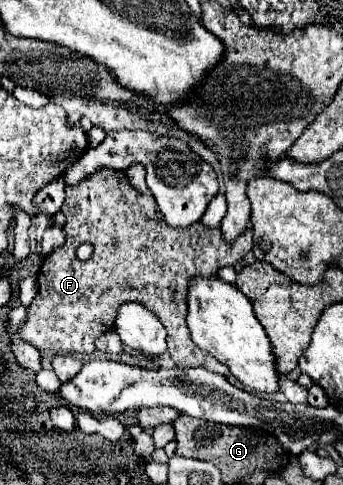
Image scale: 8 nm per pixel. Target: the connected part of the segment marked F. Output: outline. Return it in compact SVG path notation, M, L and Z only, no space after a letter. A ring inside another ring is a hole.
M98 169L96 173L92 173L88 179L84 179L84 181L80 181L76 187L66 187L66 199L64 199L64 205L62 205L62 211L64 211L64 215L66 215L66 225L64 225L64 231L66 231L66 243L62 245L62 247L58 247L54 253L50 253L48 257L46 257L46 261L42 263L42 269L40 269L40 275L38 275L38 289L40 289L40 293L36 295L36 299L34 299L34 303L28 307L28 317L26 317L26 321L20 325L20 335L26 339L26 341L30 341L32 345L36 345L40 351L48 351L48 349L54 349L54 351L64 351L64 353L92 353L96 347L94 347L94 341L96 341L96 337L100 337L102 333L106 333L106 331L110 331L112 327L114 327L114 317L116 317L116 309L124 303L124 301L128 301L128 299L124 299L122 295L124 295L124 291L126 289L136 289L140 295L138 295L138 299L136 301L140 301L142 305L146 305L158 319L160 319L160 323L166 327L166 331L168 331L168 337L166 337L166 343L168 343L168 353L172 355L172 359L176 361L176 365L178 367L206 367L208 371L214 371L214 373L220 373L220 375L228 375L230 371L228 371L228 367L224 365L224 363L220 363L216 357L212 357L210 353L206 353L204 349L200 349L192 339L190 339L190 331L188 331L188 327L186 327L186 297L188 297L188 283L192 281L192 279L196 279L196 277L206 277L206 279L210 279L210 277L216 277L216 271L220 269L220 267L224 267L224 265L236 265L250 249L252 249L252 229L248 227L246 231L244 231L244 235L240 235L240 239L234 239L232 243L228 243L228 241L224 241L222 239L222 231L216 227L216 229L208 229L208 227L204 227L202 223L194 223L194 225L190 225L188 229L174 229L174 227L168 227L168 223L164 223L164 219L162 219L162 215L160 215L160 211L158 211L158 207L156 207L156 201L152 199L152 193L138 193L130 183L128 183L128 177L126 177L126 173L124 171L116 171L116 169ZM84 241L88 241L88 243L92 243L94 245L94 255L92 255L92 259L88 259L86 263L82 263L82 261L78 261L76 259L76 247L80 245L80 243L84 243Z

